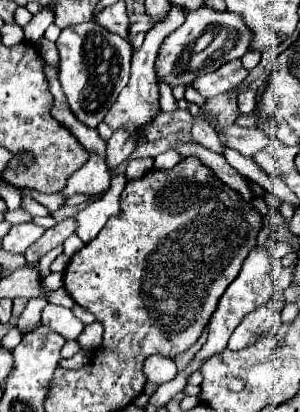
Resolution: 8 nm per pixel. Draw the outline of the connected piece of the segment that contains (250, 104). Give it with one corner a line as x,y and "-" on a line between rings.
243,91
243,93
239,93
239,111
243,113
243,115
249,115
249,113
253,113
253,109
255,109
255,91

